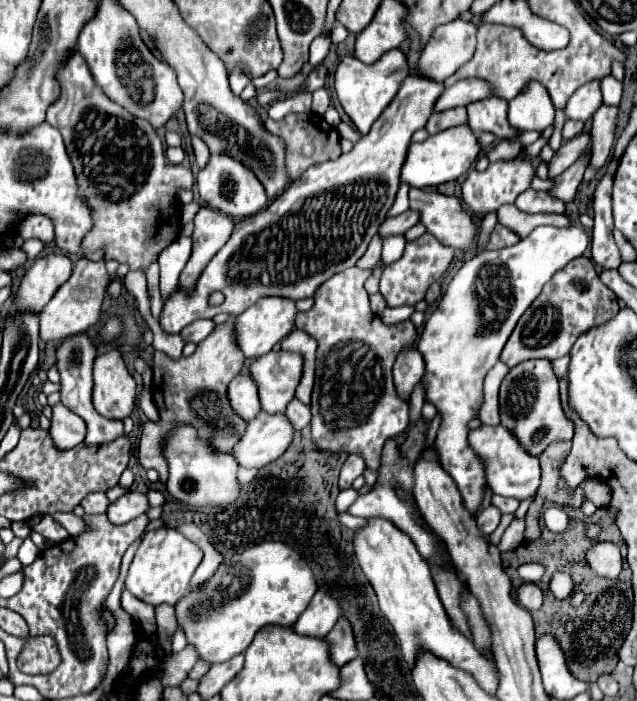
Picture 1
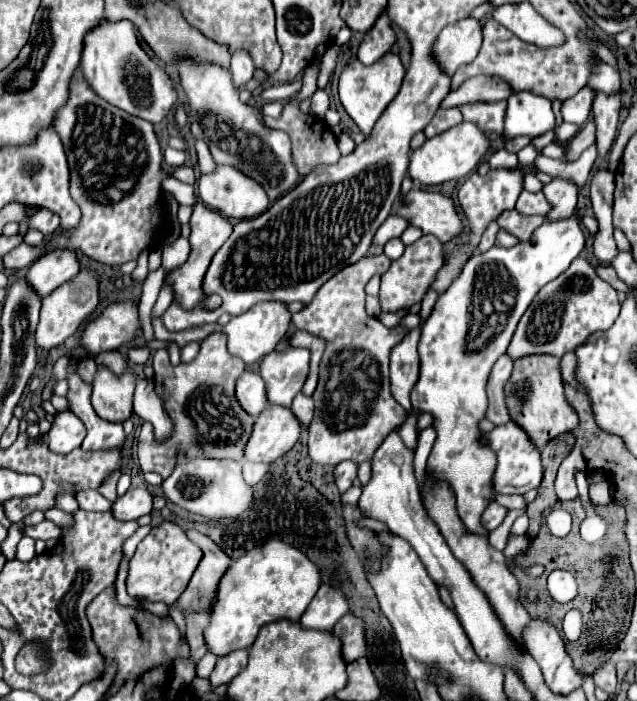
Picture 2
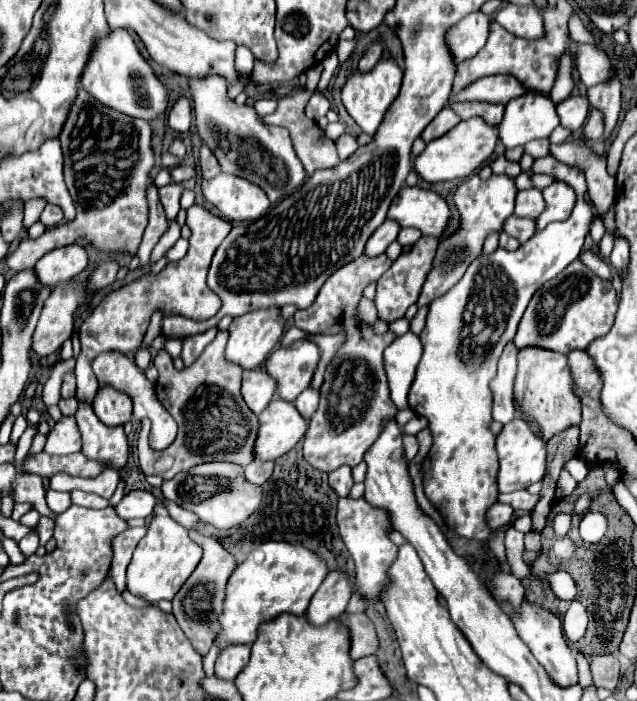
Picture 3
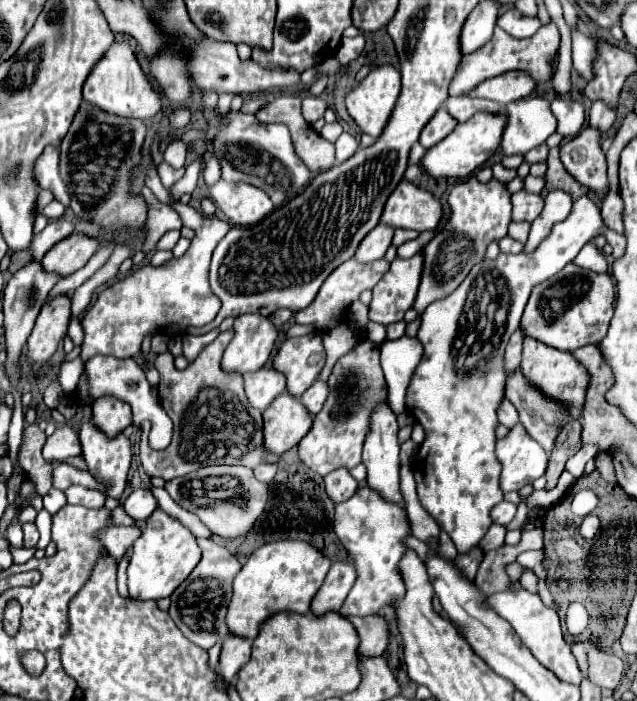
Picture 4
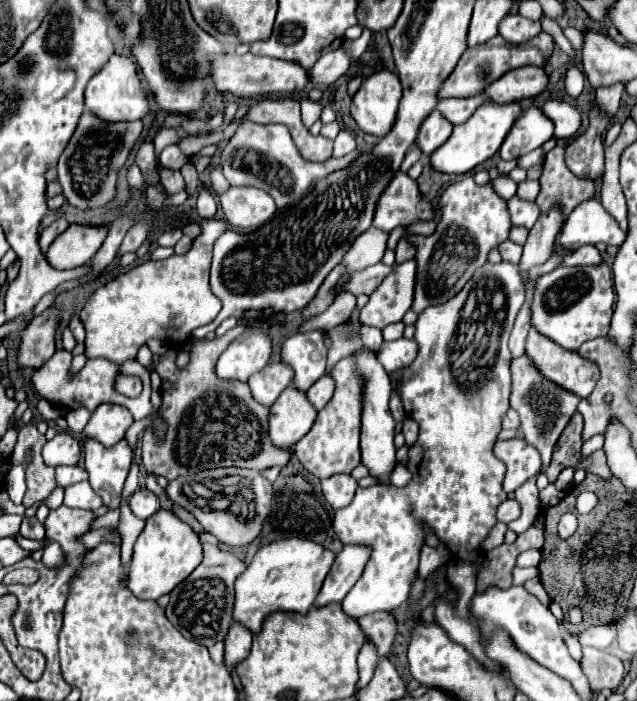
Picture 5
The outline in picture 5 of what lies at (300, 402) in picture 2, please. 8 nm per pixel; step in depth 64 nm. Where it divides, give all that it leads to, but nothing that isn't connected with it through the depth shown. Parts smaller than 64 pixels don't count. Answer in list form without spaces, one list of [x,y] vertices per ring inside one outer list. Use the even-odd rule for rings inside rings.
[[[328,374],[322,376],[318,382],[314,382],[314,384],[310,386],[310,390],[306,392],[308,400],[310,400],[318,410],[322,410],[322,408],[330,402],[332,394],[334,394],[334,380],[332,380],[332,376],[328,376]]]

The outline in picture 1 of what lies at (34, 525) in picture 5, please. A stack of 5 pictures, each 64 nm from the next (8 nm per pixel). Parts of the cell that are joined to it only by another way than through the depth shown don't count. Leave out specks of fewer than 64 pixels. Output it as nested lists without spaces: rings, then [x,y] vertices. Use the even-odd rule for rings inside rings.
[[[26,538],[26,540],[22,542],[20,550],[18,550],[18,560],[26,566],[26,564],[32,564],[38,554],[40,554],[40,552],[38,552],[38,548],[34,546],[34,542],[32,542],[30,538]]]

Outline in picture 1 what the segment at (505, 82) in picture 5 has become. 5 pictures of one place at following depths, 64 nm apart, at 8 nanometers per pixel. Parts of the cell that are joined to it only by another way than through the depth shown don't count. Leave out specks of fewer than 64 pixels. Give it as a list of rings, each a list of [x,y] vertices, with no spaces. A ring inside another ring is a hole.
[[[466,78],[456,82],[454,86],[446,88],[442,92],[442,96],[436,102],[436,112],[444,112],[450,108],[458,108],[458,106],[468,106],[476,100],[484,100],[488,96],[494,96],[494,88],[490,84],[484,84],[484,80],[476,80],[476,78]]]

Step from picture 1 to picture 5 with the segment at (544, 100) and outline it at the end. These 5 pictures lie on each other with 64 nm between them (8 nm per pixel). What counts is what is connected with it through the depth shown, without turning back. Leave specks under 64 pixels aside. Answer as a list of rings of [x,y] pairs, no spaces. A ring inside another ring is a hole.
[[[528,108],[522,112],[520,120],[516,120],[516,124],[512,126],[498,154],[502,160],[516,160],[540,148],[546,140],[552,138],[552,132],[554,132],[554,126],[540,112],[540,108]]]

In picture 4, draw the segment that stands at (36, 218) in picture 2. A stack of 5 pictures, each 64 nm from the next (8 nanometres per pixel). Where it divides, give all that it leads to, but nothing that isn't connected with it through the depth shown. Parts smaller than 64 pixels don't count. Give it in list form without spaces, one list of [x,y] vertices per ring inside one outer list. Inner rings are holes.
[[[52,200],[52,202],[42,210],[42,214],[44,214],[48,220],[52,220],[52,218],[60,218],[60,216],[64,214],[64,204],[60,204],[58,200]]]

